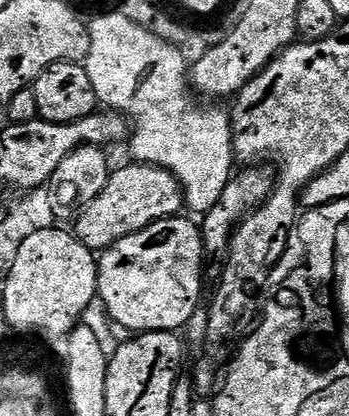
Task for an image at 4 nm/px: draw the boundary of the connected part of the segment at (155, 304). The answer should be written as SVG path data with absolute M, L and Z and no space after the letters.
M186 215L176 217L165 217L156 223L152 223L148 227L144 227L138 233L128 235L124 239L120 239L109 249L105 250L98 257L98 297L100 305L106 308L106 313L118 325L123 325L126 329L131 329L131 334L137 335L140 333L173 333L182 331L182 328L189 323L194 317L194 312L198 309L198 304L202 301L202 269L204 273L204 262L206 261L206 248L202 245L202 230L197 224L194 225L186 218Z

